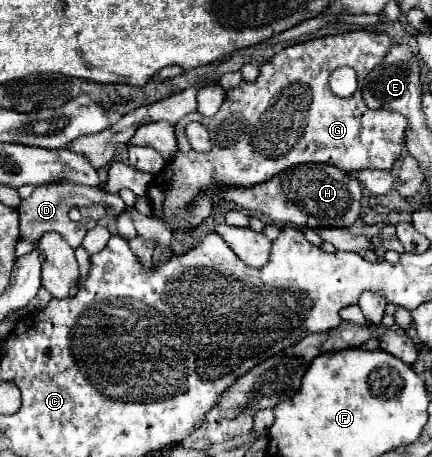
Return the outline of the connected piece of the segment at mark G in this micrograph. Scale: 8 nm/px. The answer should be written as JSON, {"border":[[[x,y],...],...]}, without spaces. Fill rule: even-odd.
{"border":[[[347,32],[347,34],[335,34],[325,36],[301,44],[287,46],[285,50],[277,52],[269,62],[265,62],[259,70],[259,76],[255,82],[245,82],[237,88],[231,88],[225,96],[225,102],[221,110],[213,118],[203,118],[199,112],[191,112],[185,118],[181,118],[175,124],[175,134],[179,142],[179,154],[169,162],[161,174],[157,174],[149,186],[149,200],[153,204],[153,214],[161,216],[171,222],[185,222],[191,212],[191,204],[201,192],[209,192],[213,196],[213,202],[217,204],[221,198],[217,194],[217,184],[231,184],[231,186],[255,186],[269,178],[273,178],[277,172],[291,168],[295,164],[331,164],[339,166],[339,170],[355,172],[363,168],[377,168],[377,170],[391,170],[395,160],[399,158],[403,150],[403,128],[405,124],[399,120],[401,116],[387,110],[369,110],[363,102],[361,88],[351,98],[339,98],[329,88],[329,74],[339,66],[351,66],[357,72],[359,84],[363,78],[379,66],[385,59],[391,40],[383,32]],[[189,122],[199,122],[209,130],[211,136],[211,152],[197,154],[191,150],[189,140],[185,136],[185,126]]]}

